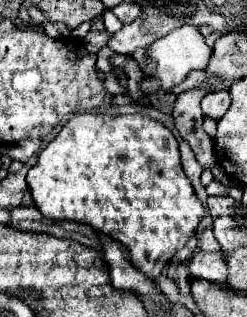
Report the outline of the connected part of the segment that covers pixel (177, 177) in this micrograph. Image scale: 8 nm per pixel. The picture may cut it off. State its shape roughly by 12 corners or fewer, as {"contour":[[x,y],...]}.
{"contour":[[73,115],[27,173],[45,217],[123,243],[149,279],[205,209],[177,139]]}

